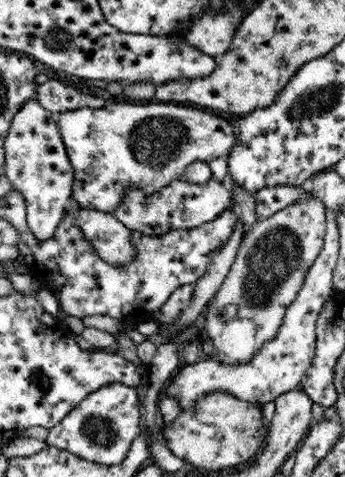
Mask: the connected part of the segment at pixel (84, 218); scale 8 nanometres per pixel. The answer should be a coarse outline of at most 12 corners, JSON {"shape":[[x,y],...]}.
{"shape":[[80,207],[76,226],[105,263],[135,259],[131,230]]}

